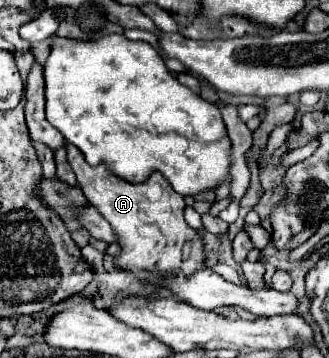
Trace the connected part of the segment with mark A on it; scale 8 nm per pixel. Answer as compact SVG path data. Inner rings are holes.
M66 143L68 163L76 173L78 185L104 219L112 225L114 233L120 237L122 251L116 257L116 265L130 271L150 271L150 275L182 271L186 275L204 269L204 251L198 233L184 221L184 197L178 195L168 181L156 171L142 183L130 183L116 177L104 163L92 167L86 163L84 155L70 143Z

